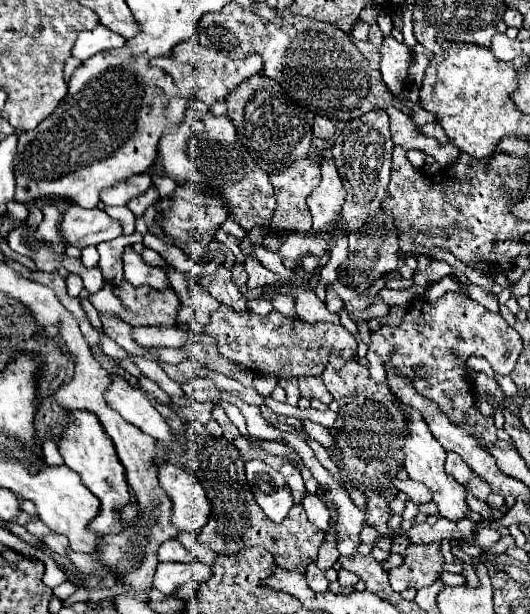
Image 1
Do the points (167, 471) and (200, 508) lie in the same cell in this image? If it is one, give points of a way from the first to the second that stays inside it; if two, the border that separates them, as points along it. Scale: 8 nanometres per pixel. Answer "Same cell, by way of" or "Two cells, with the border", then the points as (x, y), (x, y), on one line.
Same cell, by way of (186, 502)

